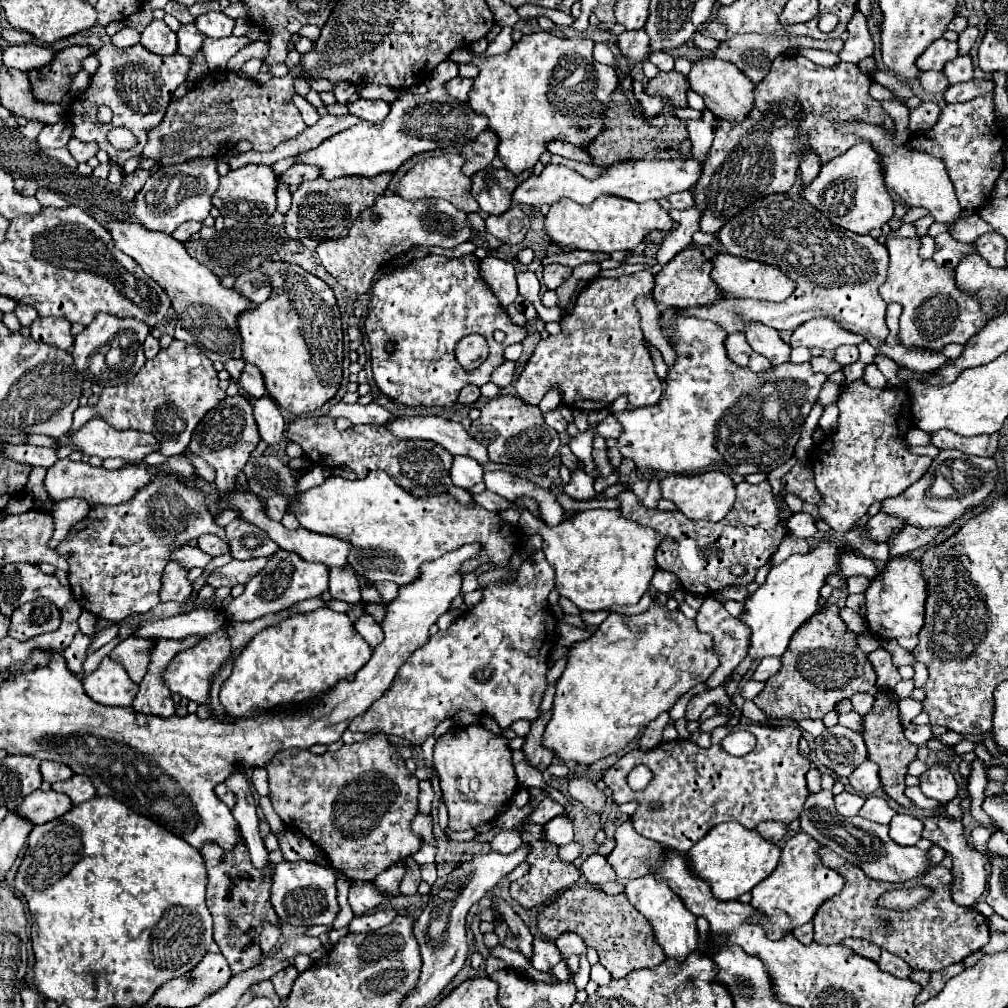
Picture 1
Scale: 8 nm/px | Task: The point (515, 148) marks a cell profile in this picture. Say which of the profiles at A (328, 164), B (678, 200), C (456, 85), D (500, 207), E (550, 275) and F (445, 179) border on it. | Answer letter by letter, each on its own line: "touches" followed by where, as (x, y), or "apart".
A: touches (478, 113)
B: apart
C: touches (470, 89)
D: touches (514, 173)
E: apart
F: apart

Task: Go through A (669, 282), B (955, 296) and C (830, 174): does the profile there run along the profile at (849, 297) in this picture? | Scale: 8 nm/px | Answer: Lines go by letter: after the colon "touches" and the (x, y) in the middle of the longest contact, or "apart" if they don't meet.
A: touches (702, 305)
B: touches (886, 275)
C: touches (830, 219)

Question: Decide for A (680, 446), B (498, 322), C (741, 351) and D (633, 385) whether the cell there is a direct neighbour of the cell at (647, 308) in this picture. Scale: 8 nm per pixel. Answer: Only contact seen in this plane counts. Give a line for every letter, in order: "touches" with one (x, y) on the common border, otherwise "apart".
A: touches (667, 339)
B: apart
C: apart
D: touches (640, 317)

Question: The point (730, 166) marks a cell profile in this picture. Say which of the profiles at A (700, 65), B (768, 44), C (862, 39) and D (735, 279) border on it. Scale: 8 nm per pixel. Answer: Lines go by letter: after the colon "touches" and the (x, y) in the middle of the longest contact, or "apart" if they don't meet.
A: touches (746, 115)
B: touches (770, 67)
C: touches (849, 62)
D: apart

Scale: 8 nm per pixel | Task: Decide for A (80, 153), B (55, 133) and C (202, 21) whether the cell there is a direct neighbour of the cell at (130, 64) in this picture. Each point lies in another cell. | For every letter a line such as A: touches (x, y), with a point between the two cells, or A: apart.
A: touches (88, 141)
B: touches (70, 126)
C: apart

